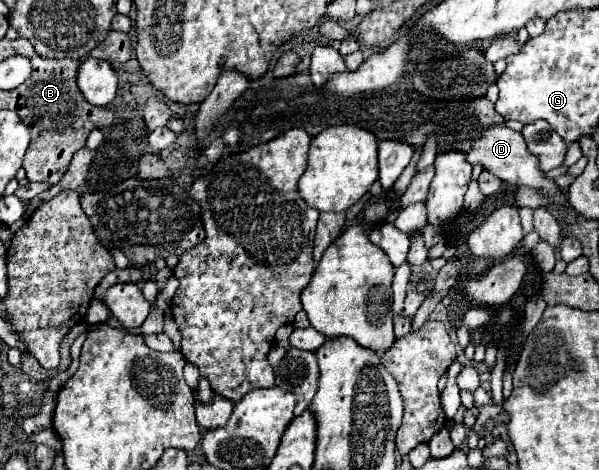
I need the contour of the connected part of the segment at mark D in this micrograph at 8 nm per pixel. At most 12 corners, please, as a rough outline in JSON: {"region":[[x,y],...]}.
{"region":[[487,127],[465,153],[509,185],[561,191],[545,179],[523,135]]}

